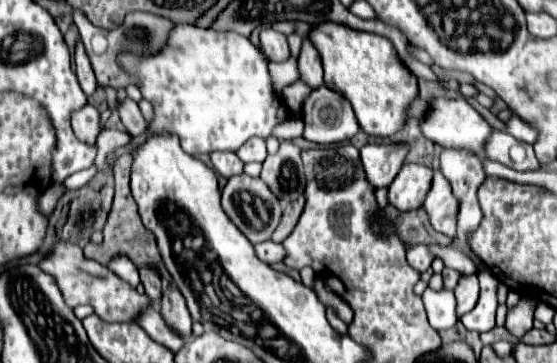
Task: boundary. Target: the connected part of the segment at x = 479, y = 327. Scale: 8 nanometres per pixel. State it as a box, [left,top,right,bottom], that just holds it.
[461,267,499,331]

